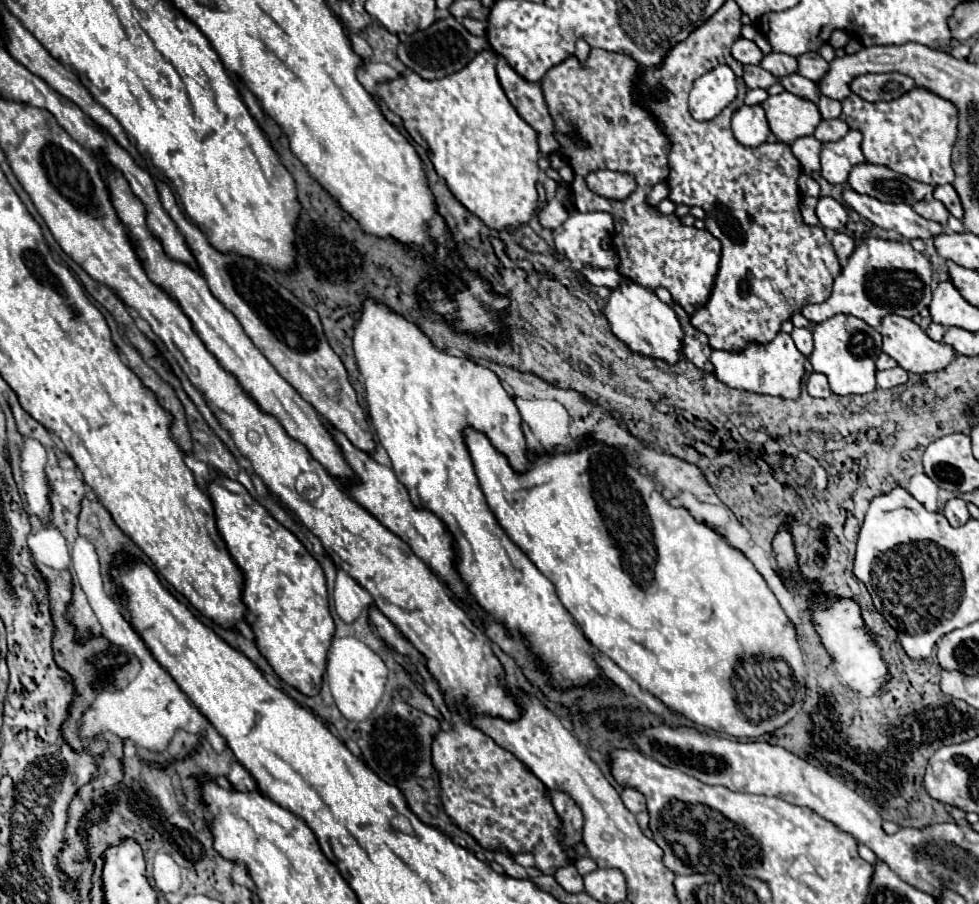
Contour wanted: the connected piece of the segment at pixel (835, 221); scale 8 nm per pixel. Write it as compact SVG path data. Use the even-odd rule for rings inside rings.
M819 197L817 217L823 227L837 231L837 229L845 227L845 223L847 223L847 209L833 197Z

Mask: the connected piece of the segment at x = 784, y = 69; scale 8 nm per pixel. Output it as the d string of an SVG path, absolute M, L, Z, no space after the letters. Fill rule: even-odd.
M767 53L767 55L763 55L759 65L763 69L767 69L769 73L773 73L775 77L785 77L785 75L797 71L795 57L785 55L785 53Z

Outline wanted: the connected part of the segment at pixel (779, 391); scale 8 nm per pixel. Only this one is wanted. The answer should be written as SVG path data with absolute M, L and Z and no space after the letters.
M779 331L771 343L747 343L741 351L715 351L709 355L713 363L713 373L719 381L733 389L763 393L763 395L781 395L783 399L797 399L801 393L801 379L805 373L805 355L795 347L789 333Z

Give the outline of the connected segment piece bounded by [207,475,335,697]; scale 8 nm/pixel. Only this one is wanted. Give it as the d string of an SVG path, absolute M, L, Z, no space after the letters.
M219 475L215 481L211 481L207 493L215 507L217 529L225 539L233 561L245 573L243 603L247 605L247 621L255 633L261 655L269 661L273 671L285 683L289 683L291 687L295 687L299 693L307 697L315 697L321 691L323 673L327 665L327 651L335 635L335 623L329 613L327 587L325 587L325 575L321 565L289 529L285 529L279 521L275 521L271 513L249 495L249 491L241 483L231 481L225 475Z

